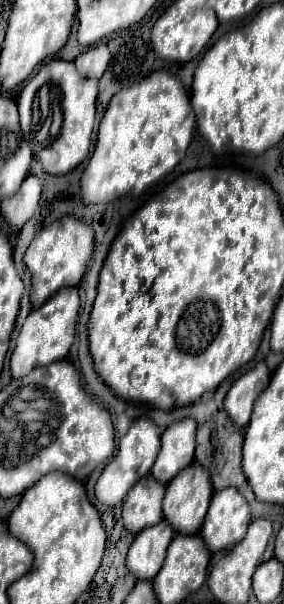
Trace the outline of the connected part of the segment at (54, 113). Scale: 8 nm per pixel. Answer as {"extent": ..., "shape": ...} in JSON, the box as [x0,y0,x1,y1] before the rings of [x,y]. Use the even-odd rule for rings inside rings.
{"extent":[18,59,98,175],"shape":[[[52,59],[42,65],[22,89],[18,97],[22,133],[46,173],[64,175],[86,159],[96,117],[96,95],[98,81],[80,77],[74,63],[64,59]]]}

